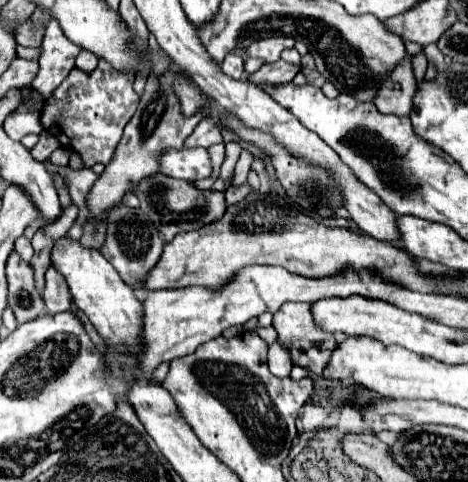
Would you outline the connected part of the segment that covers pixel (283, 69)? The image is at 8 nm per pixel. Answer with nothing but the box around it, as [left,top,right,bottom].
[246,59,302,85]

